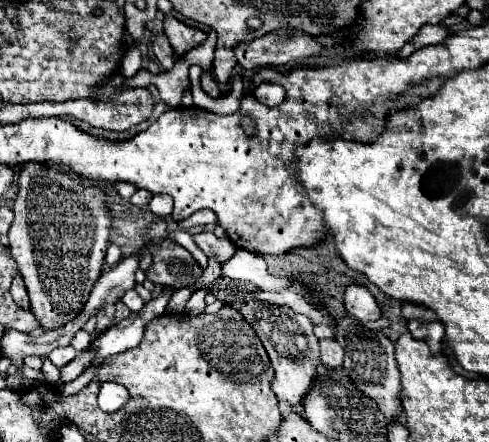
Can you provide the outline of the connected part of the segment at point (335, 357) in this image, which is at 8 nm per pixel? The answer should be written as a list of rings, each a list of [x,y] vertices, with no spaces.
[[[321,341],[321,361],[327,369],[337,369],[343,365],[345,351],[337,341]]]

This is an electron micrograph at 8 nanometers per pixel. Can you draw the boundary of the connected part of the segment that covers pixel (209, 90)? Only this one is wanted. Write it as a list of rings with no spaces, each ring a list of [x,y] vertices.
[[[203,69],[203,73],[201,73],[201,87],[203,87],[203,91],[205,91],[207,95],[211,97],[221,97],[222,92],[218,84],[215,83],[215,79],[213,79],[213,75],[211,75],[209,69]]]

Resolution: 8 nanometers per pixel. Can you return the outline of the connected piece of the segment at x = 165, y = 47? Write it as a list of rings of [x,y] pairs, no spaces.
[[[155,33],[153,41],[151,41],[151,47],[153,47],[153,53],[159,59],[159,63],[169,71],[175,61],[173,61],[173,49],[171,49],[165,33]]]

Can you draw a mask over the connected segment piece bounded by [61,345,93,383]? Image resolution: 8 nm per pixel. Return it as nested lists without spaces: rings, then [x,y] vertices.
[[[89,345],[79,357],[75,357],[71,363],[67,363],[65,367],[61,367],[61,379],[65,383],[69,381],[75,381],[87,367],[89,367],[89,361],[93,361],[93,345]]]

